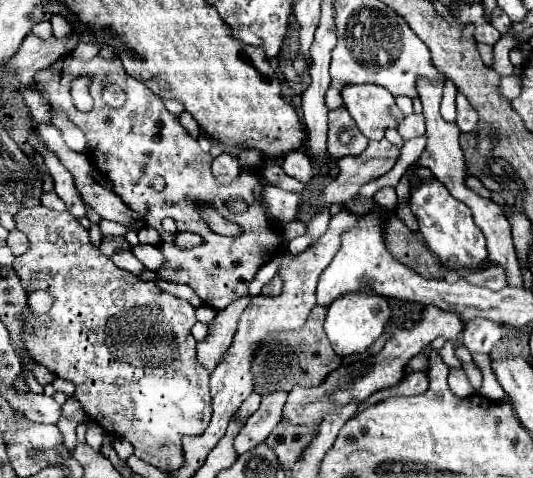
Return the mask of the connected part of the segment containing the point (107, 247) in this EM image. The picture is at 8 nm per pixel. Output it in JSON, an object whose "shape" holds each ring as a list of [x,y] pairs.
{"shape":[[[104,235],[99,245],[99,249],[103,255],[110,258],[117,248],[122,247],[125,238],[121,236]]]}

